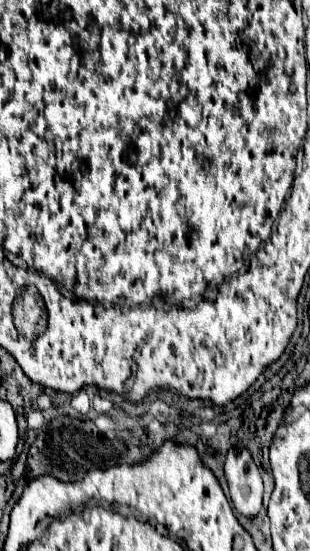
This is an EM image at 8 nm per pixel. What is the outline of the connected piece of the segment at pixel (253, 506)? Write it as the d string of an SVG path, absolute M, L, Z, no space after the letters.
M232 447L224 463L226 481L230 487L230 499L236 511L254 519L262 507L262 477L254 465L246 447Z

